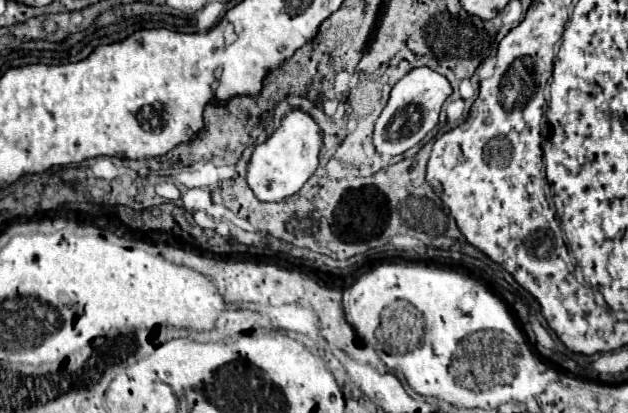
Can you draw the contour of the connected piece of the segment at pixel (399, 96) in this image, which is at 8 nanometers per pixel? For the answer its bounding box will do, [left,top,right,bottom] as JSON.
[373,66,453,156]

